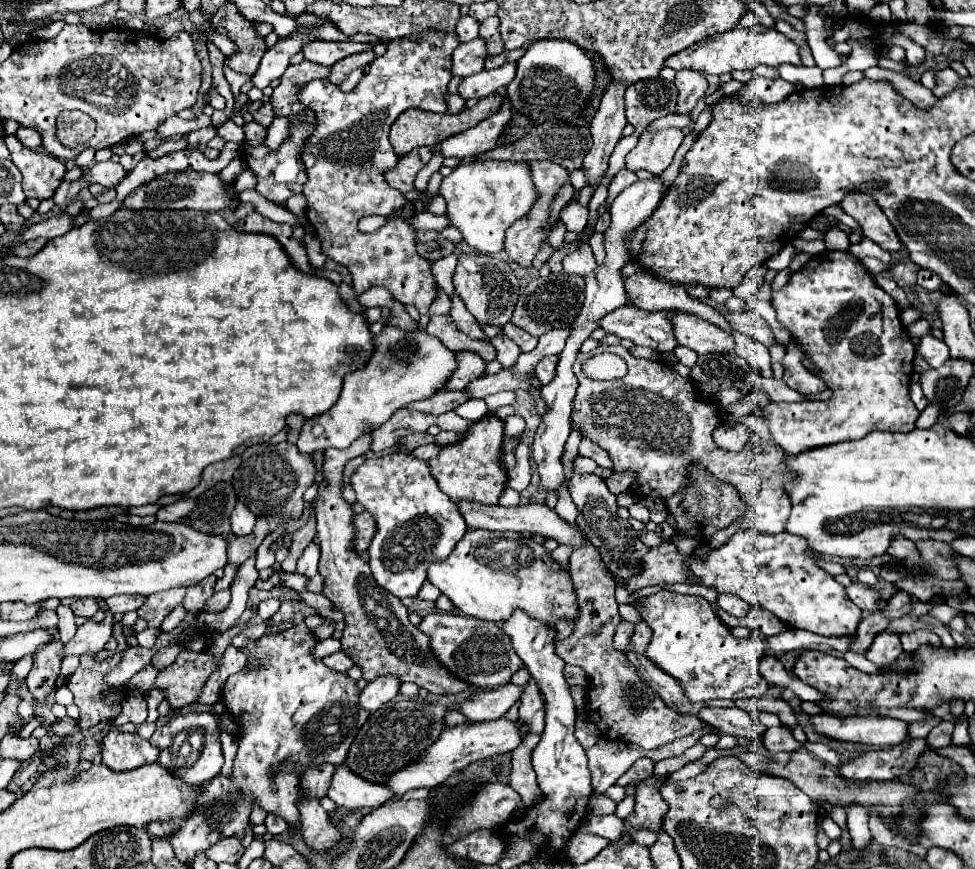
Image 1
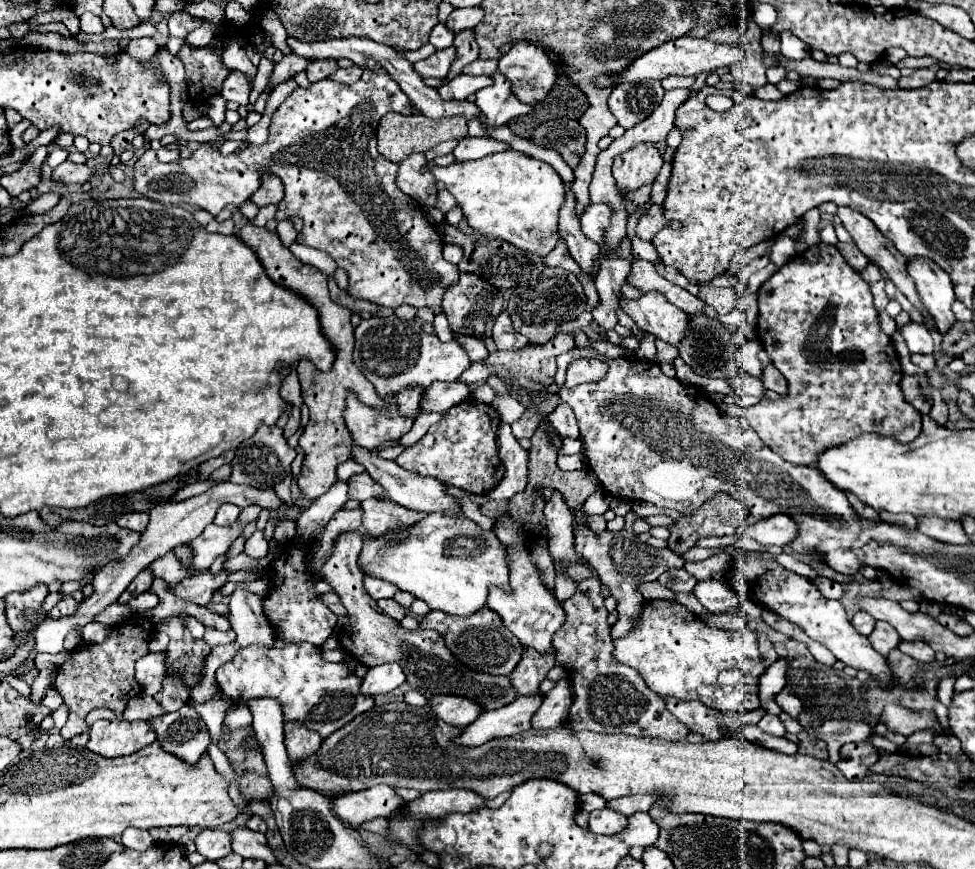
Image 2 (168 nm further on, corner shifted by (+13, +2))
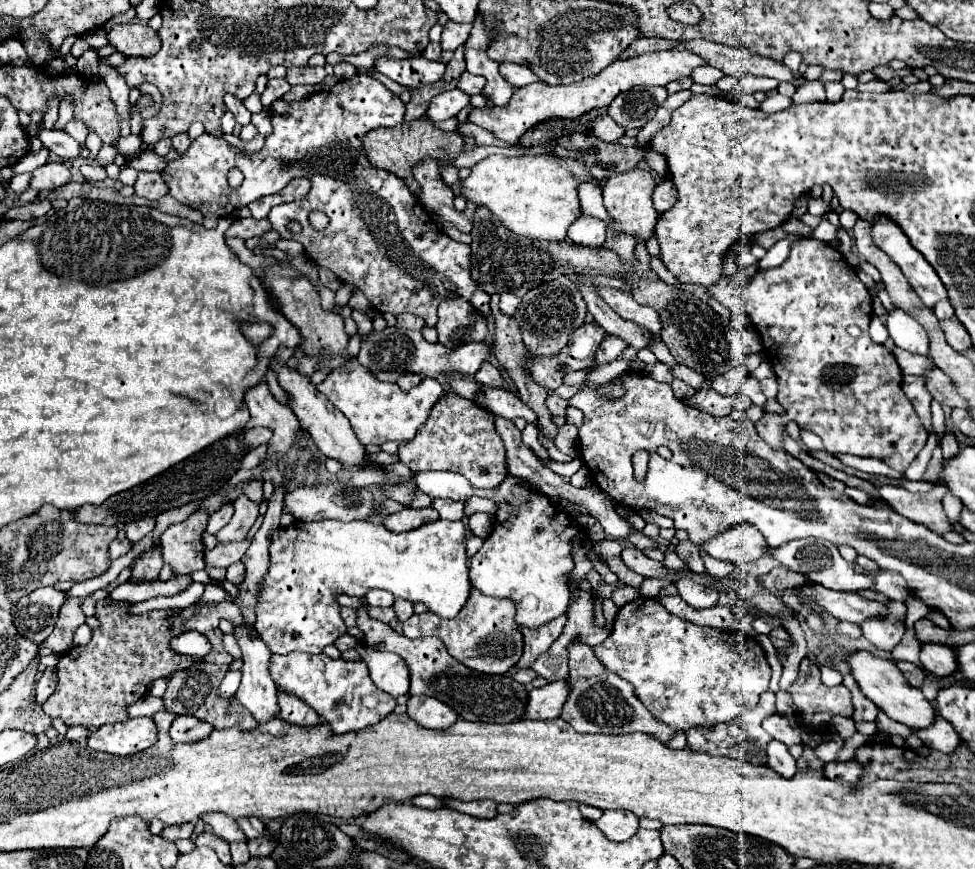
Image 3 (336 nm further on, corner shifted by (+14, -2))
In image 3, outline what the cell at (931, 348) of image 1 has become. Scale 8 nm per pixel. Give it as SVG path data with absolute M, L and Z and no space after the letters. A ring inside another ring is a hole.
M892 310L886 318L886 328L894 344L912 354L928 356L928 334L926 330L904 310Z

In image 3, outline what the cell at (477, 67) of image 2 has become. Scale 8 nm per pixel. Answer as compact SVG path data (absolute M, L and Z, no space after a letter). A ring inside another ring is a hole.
M464 72L460 76L460 82L458 82L458 88L464 90L466 94L480 94L482 86L486 84L486 78L484 76L474 76L470 72Z

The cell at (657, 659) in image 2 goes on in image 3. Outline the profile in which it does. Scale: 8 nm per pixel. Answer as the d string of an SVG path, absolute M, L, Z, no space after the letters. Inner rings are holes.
M638 598L622 606L612 626L612 634L604 644L594 646L594 654L604 662L604 666L632 682L634 692L646 708L676 730L688 730L690 726L714 726L734 720L742 710L758 704L760 694L768 690L770 682L770 666L762 646L754 638L742 632L722 632L682 620L670 614L656 598Z

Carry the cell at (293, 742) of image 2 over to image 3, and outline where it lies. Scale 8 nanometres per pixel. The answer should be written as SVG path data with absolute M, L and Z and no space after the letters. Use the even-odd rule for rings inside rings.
M278 692L278 696L280 696L278 698L280 718L284 722L294 726L304 726L304 728L314 728L322 724L318 714L314 714L314 710L310 710L310 706L306 706L304 702L298 702L298 698L286 698L282 692Z

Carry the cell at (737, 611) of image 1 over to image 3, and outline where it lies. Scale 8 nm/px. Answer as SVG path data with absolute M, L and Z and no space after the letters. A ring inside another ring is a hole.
M690 578L676 580L676 588L678 588L678 594L682 596L682 600L688 602L692 608L710 608L710 606L718 604L718 590L698 584Z

